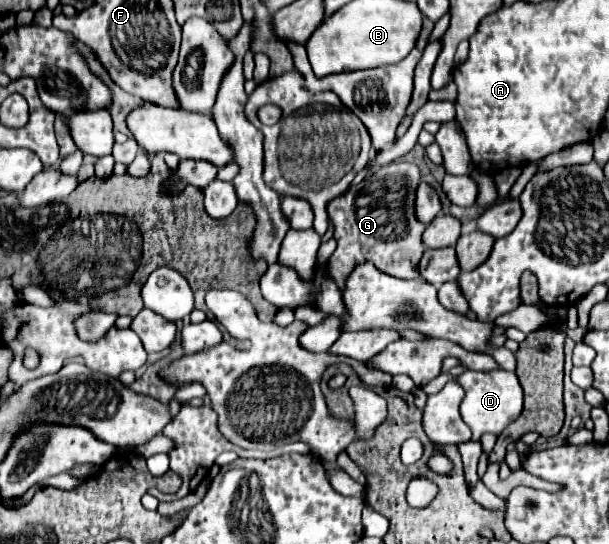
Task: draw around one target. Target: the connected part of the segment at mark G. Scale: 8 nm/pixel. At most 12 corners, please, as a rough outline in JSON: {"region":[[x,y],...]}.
{"region":[[379,167],[331,201],[339,291],[359,263],[417,279],[421,173]]}

